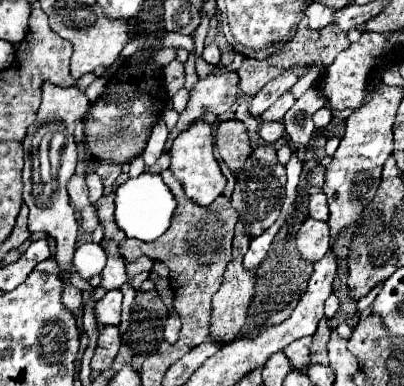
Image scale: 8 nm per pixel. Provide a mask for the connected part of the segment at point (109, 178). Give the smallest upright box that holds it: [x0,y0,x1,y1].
[96,161,120,195]

